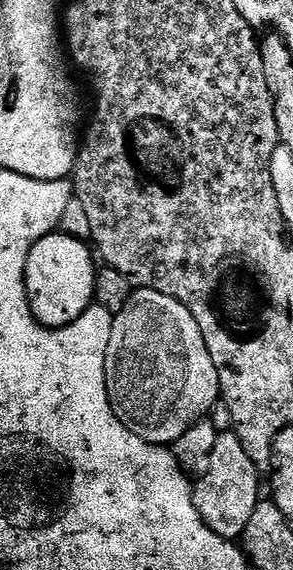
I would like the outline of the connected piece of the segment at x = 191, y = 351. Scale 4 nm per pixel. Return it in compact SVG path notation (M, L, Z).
M142 287L133 290L130 301L126 301L126 306L115 315L112 321L110 345L106 349L106 393L108 394L110 405L114 409L114 417L118 417L118 421L122 421L122 425L126 425L126 429L130 429L130 433L142 437L142 441L153 445L176 443L178 437L182 437L182 433L186 433L186 429L190 429L209 414L212 406L222 395L220 374L210 357L210 349L206 349L202 329L198 329L198 321L194 321L194 313L190 313L190 309L186 309L186 305L182 305L182 301L174 301L174 297L166 297L166 293L158 293L154 289Z

